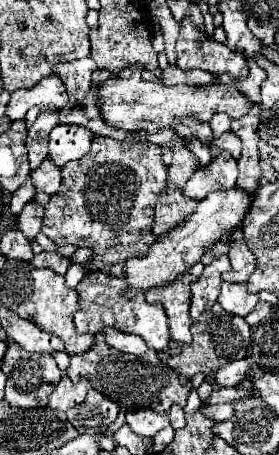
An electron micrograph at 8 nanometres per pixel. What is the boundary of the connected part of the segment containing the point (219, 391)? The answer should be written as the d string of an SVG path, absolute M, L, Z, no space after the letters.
M214 388L212 394L202 402L202 406L212 406L212 404L218 404L218 402L234 402L238 398L244 398L244 396L250 396L254 394L256 390L240 390L240 388Z

